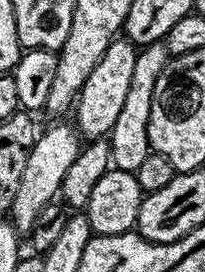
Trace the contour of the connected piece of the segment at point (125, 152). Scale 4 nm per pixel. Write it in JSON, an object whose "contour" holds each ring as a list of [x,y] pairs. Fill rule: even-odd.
{"contour":[[[163,43],[145,45],[136,52],[133,80],[129,82],[125,103],[121,107],[121,112],[117,114],[117,123],[113,123],[109,134],[111,163],[114,168],[135,173],[141,167],[141,163],[145,163],[147,156],[152,153],[149,143],[149,111],[153,111],[153,91],[168,60],[167,47]]]}

